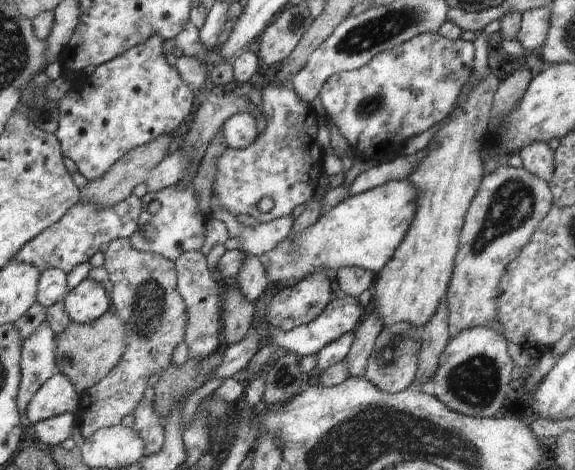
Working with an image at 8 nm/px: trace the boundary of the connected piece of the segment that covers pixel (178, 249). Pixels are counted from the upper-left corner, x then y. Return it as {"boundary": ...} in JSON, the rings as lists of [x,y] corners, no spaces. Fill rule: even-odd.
{"boundary":[[[178,182],[159,191],[147,192],[141,198],[141,204],[144,208],[138,215],[139,229],[132,233],[129,238],[132,246],[138,252],[157,254],[171,261],[176,261],[184,253],[201,250],[208,220],[205,219],[203,212],[200,210],[197,192],[191,184]],[[152,200],[160,202],[160,210],[157,214],[148,212],[147,206]],[[146,227],[152,227],[156,230],[156,236],[151,241],[144,240],[144,236],[142,236],[141,232]]]}

